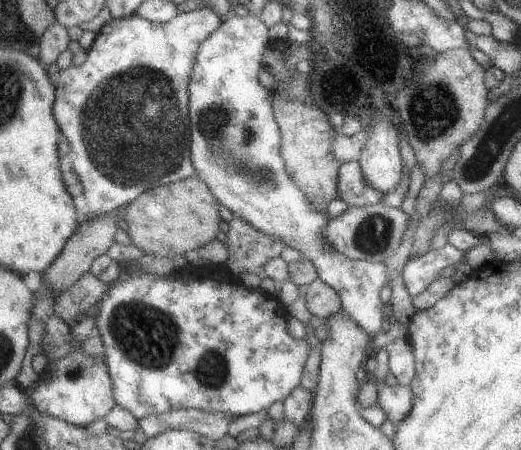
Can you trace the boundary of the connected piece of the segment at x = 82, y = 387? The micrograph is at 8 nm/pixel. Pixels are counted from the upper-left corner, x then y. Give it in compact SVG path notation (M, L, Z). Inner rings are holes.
M76 346L65 358L49 362L40 374L30 400L41 413L78 427L89 427L91 422L104 418L115 405L111 383L102 357L90 357Z

